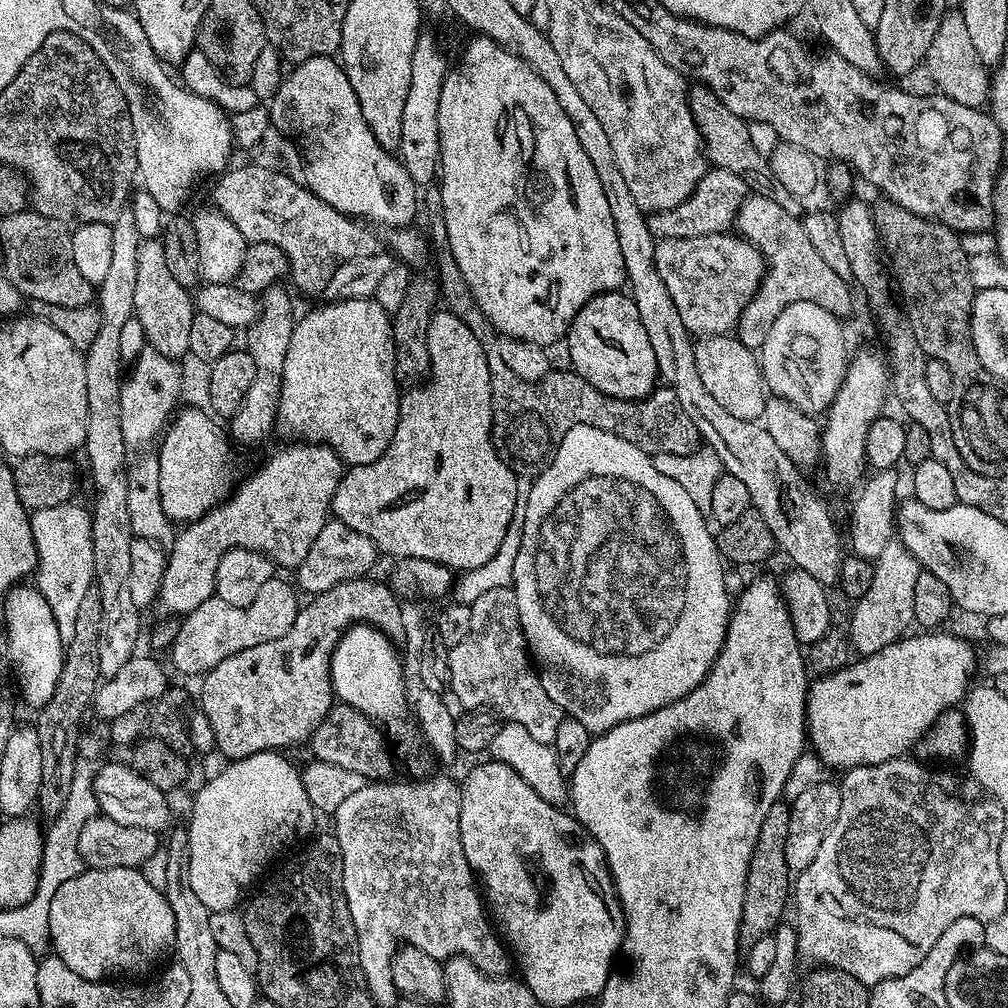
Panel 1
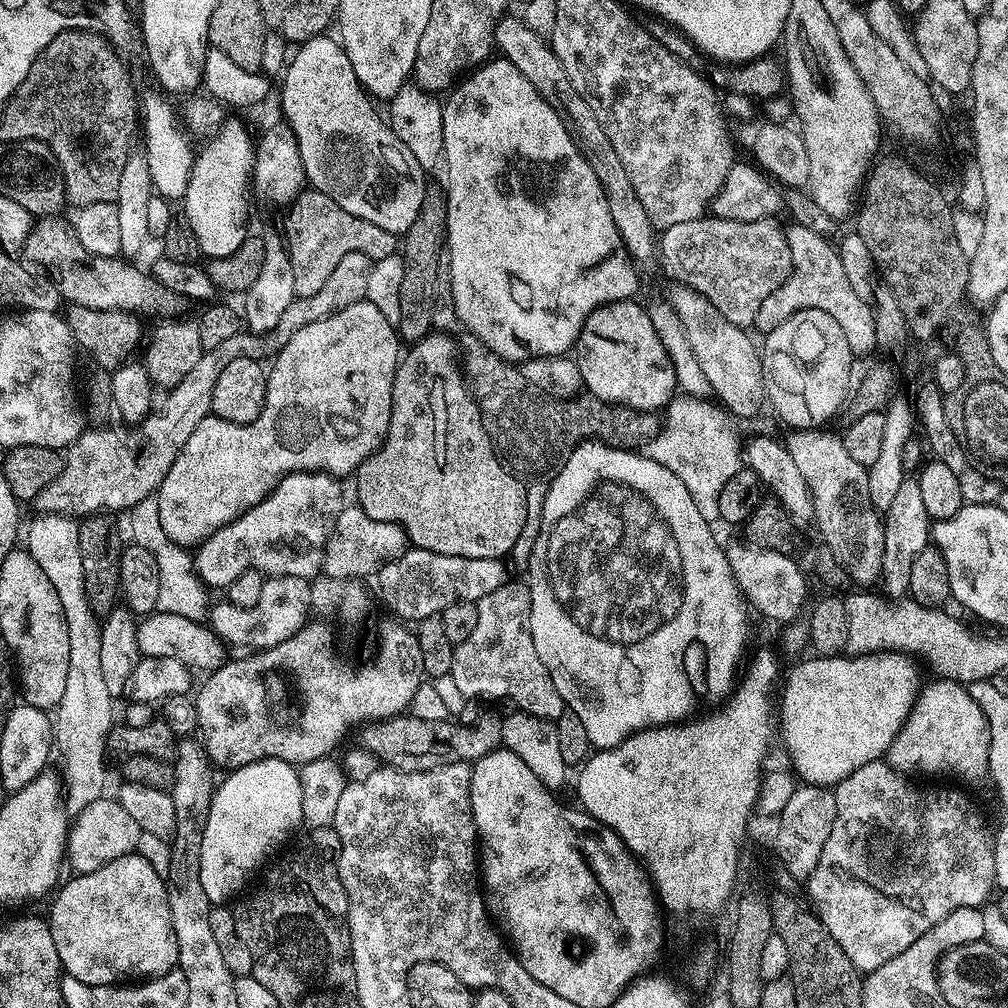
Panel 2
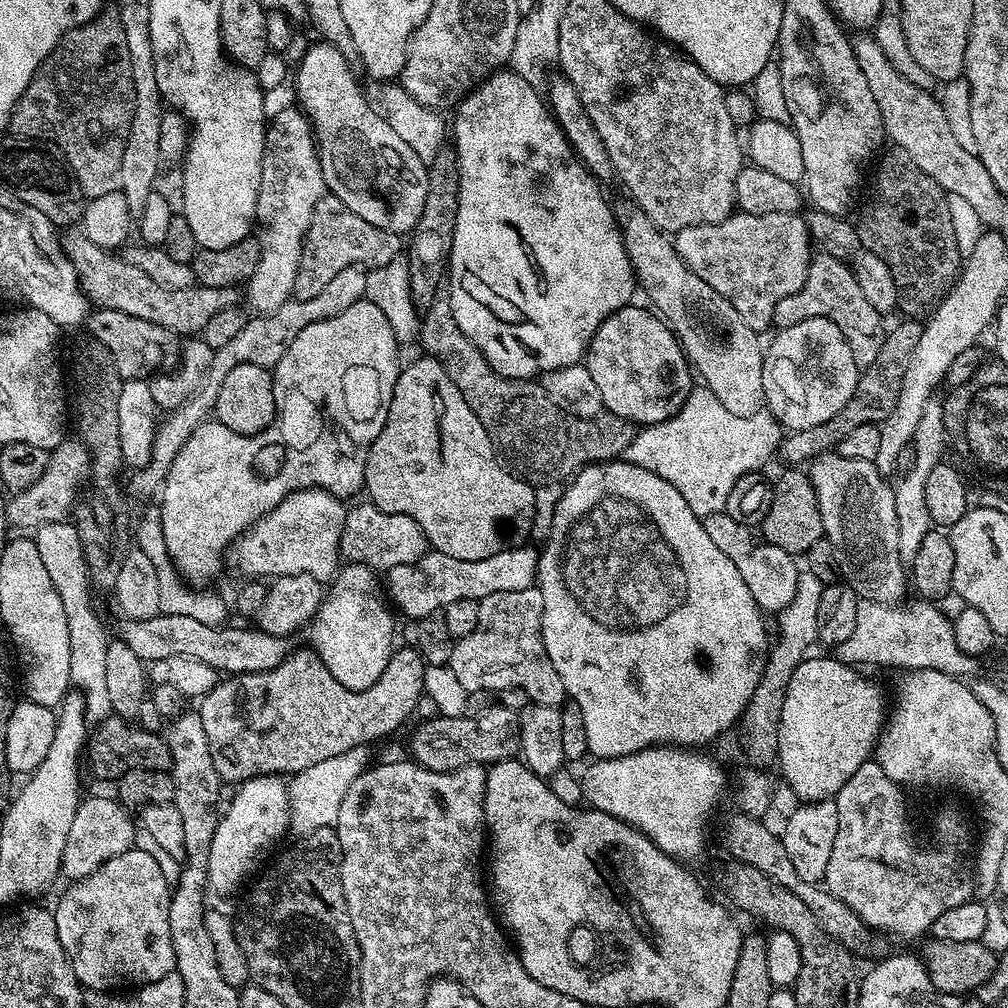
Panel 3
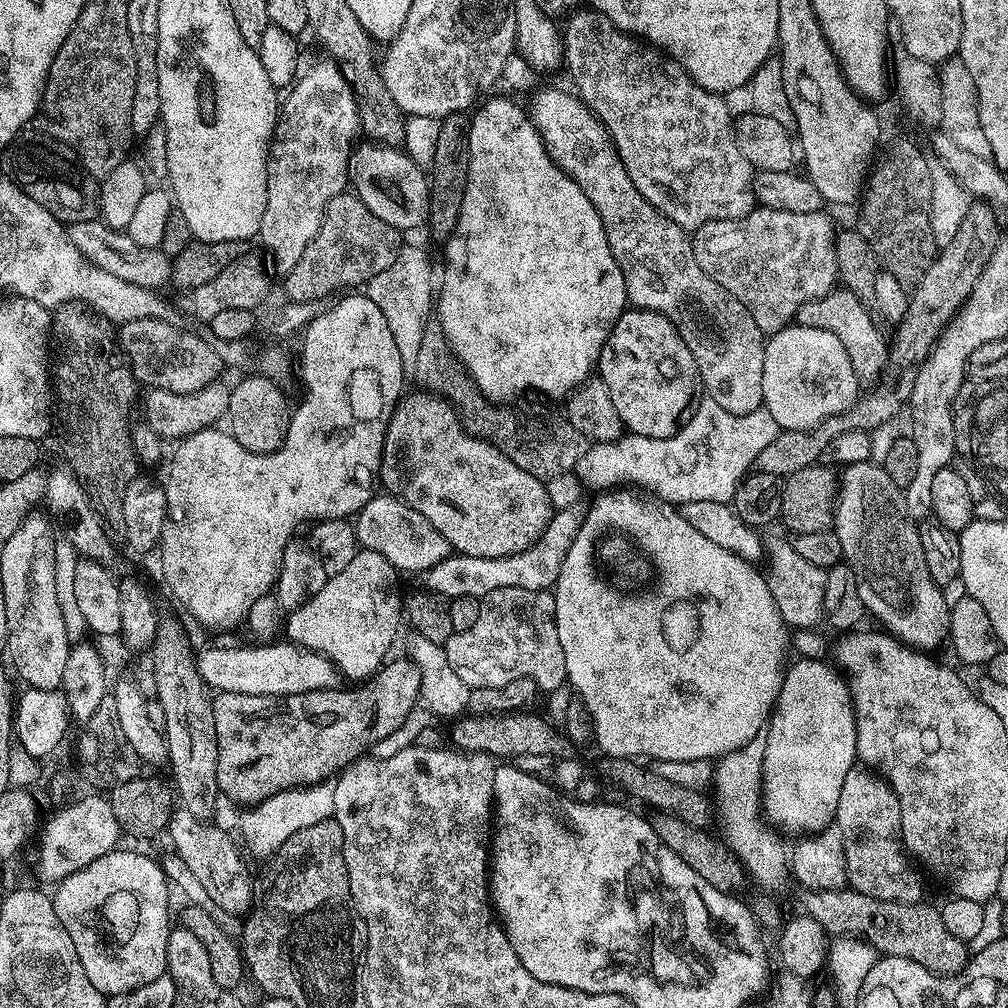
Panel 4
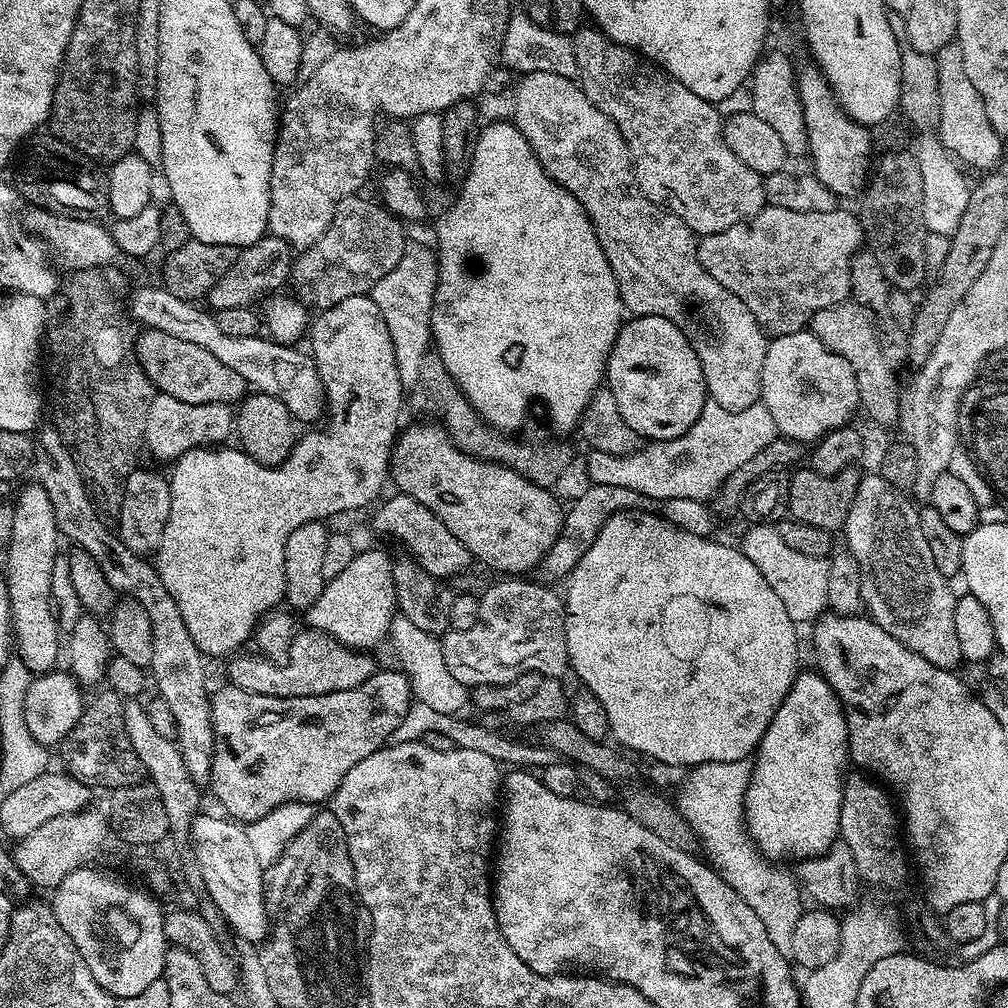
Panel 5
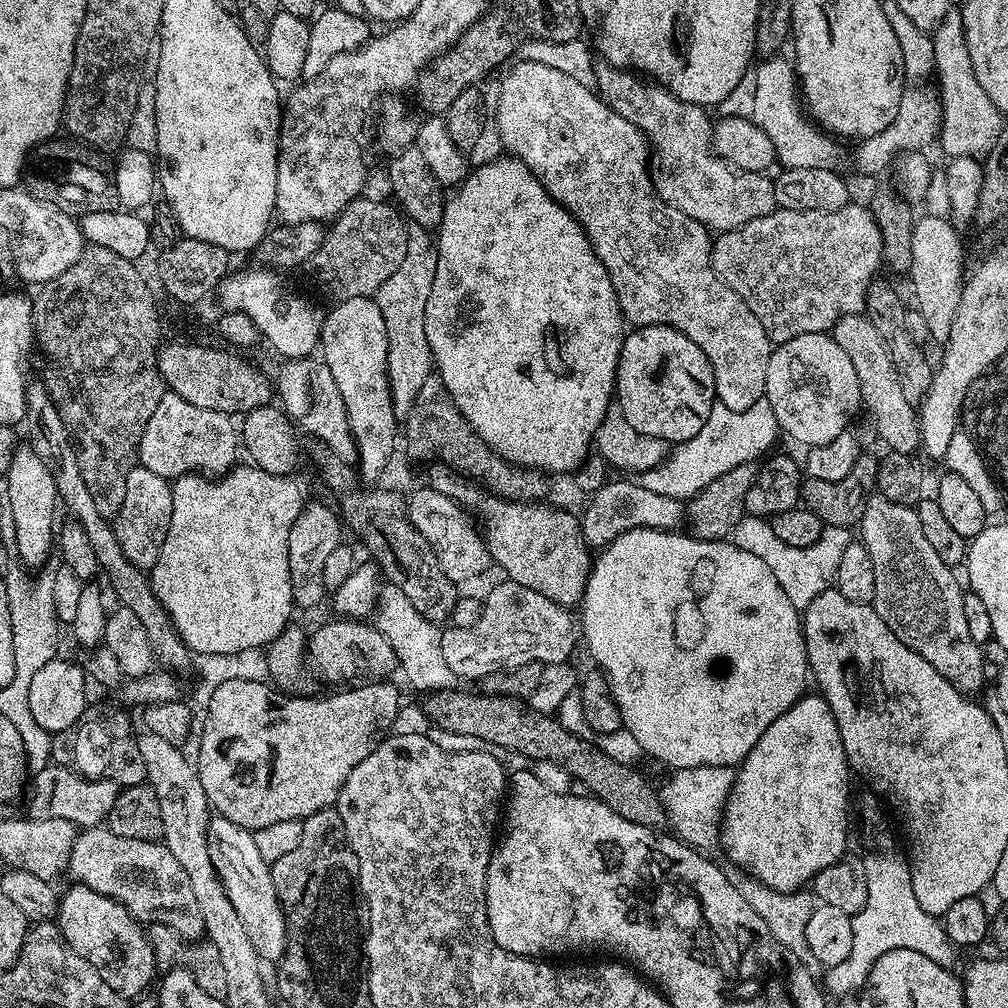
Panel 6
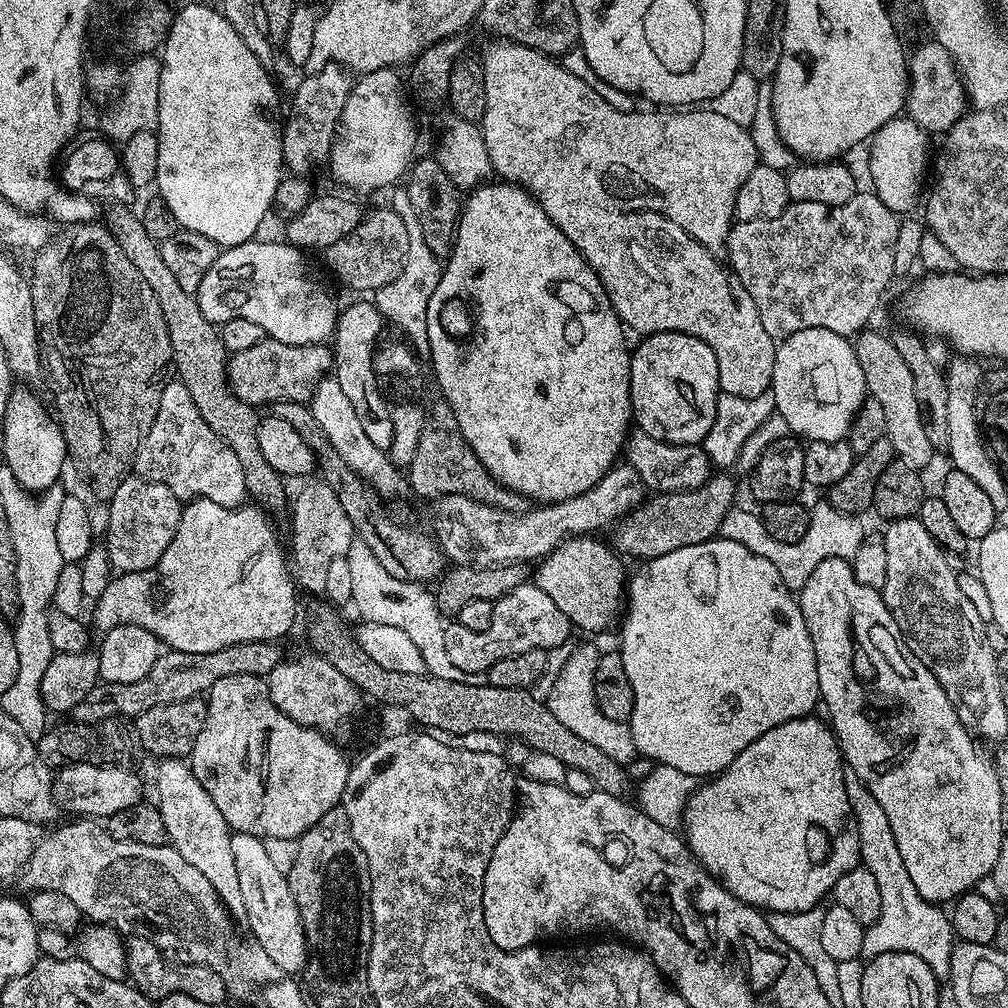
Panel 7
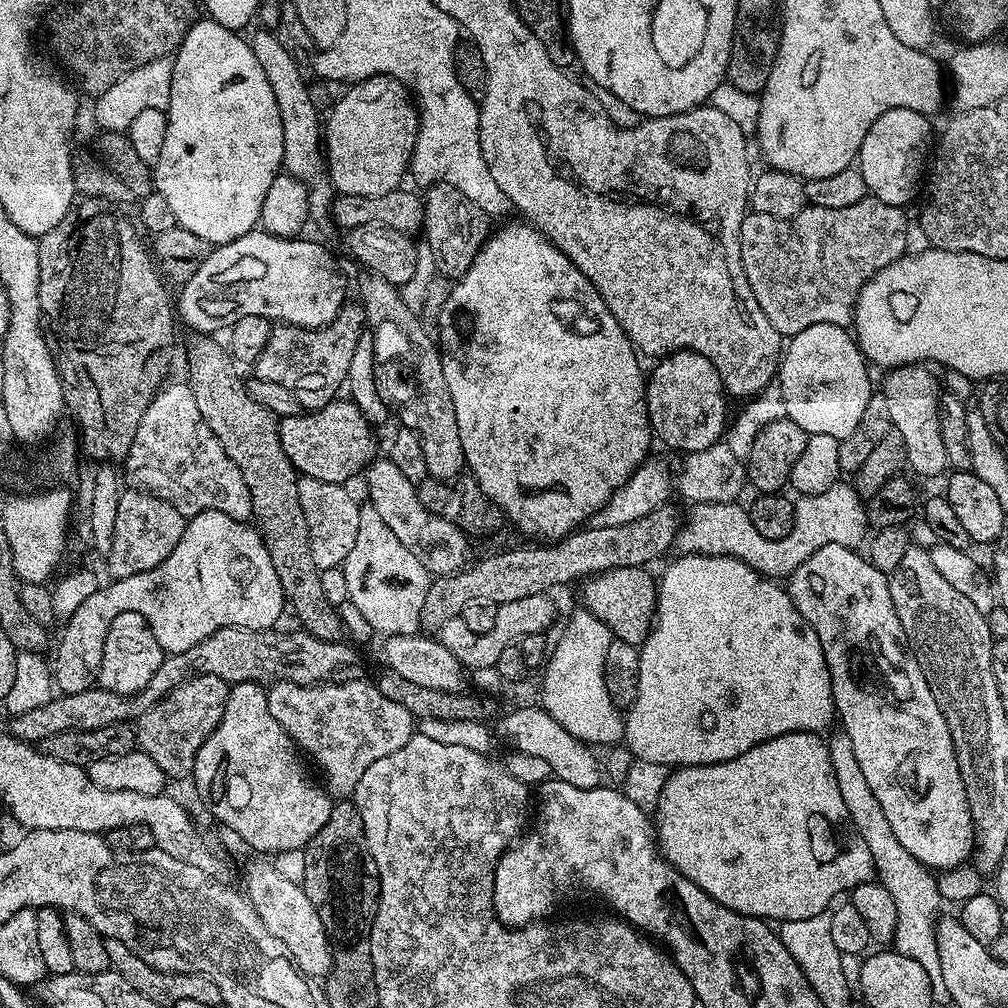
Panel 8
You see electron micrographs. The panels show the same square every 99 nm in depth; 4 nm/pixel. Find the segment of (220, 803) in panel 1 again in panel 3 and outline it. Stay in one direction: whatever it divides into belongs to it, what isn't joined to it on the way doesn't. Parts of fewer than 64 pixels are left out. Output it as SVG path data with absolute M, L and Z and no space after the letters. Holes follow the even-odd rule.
M253 776L252 779L243 781L239 785L236 797L228 804L228 809L223 809L222 815L216 821L214 840L210 842L210 858L208 859L208 888L211 891L221 892L228 896L240 888L240 883L252 872L256 859L271 846L275 840L284 836L284 831L289 831L288 822L288 786L279 776Z

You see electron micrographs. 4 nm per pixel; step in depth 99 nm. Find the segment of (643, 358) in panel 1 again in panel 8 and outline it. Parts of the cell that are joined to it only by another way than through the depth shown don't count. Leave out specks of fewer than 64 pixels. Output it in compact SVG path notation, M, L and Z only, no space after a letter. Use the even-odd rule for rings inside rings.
M672 352L657 359L655 364L656 369L646 380L648 423L655 439L677 448L680 454L701 452L721 443L730 420L730 400L710 358L702 358L702 354L697 352Z

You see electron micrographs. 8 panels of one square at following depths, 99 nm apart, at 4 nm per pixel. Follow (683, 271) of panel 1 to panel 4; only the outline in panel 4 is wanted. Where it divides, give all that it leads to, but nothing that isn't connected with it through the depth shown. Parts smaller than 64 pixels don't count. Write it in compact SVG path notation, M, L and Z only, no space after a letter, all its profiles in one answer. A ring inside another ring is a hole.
M759 206L752 209L750 214L746 214L737 220L715 220L714 222L706 222L701 228L695 229L691 233L690 239L692 249L694 250L694 258L698 262L698 266L702 266L702 270L710 278L714 278L714 282L718 282L718 286L722 286L722 290L726 290L734 298L738 298L738 302L742 302L742 306L746 306L746 310L750 314L750 318L754 318L754 322L765 334L773 332L781 332L783 328L789 327L793 323L794 317L784 308L784 312L770 312L770 282L774 278L776 280L792 280L792 278L838 278L836 275L836 259L834 258L834 242L836 241L836 232L832 228L832 220L828 216L824 216L823 211L811 212L810 214L794 214L790 210L770 210L769 208L761 208ZM780 262L820 262L820 264L780 264Z

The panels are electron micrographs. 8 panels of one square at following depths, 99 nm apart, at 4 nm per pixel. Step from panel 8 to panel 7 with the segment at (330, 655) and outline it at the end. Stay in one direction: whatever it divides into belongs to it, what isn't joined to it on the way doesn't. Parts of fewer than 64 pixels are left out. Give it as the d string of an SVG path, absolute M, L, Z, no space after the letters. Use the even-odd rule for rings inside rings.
M271 640L262 642L246 642L245 644L235 644L226 646L226 650L214 650L214 654L186 654L185 652L173 652L171 650L161 651L159 658L150 666L150 674L146 678L138 678L138 682L110 682L109 684L98 682L82 702L72 705L70 713L71 719L78 724L97 724L106 718L135 718L141 716L146 710L154 706L166 706L170 702L182 702L183 700L195 700L203 697L212 683L218 678L230 678L230 674L250 674L261 678L267 677L274 666L278 666L282 659L280 653L281 645Z

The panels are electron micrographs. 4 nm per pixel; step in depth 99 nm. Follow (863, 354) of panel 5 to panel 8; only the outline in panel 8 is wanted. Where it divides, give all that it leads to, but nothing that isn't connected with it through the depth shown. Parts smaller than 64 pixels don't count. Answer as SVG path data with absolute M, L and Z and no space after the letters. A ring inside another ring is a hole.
M904 364L901 368L893 368L882 385L882 391L886 398L886 411L892 420L894 431L902 438L904 449L908 455L907 467L913 468L920 476L936 476L939 472L947 473L950 465L946 458L946 445L942 442L942 430L940 429L940 401L942 399L942 384L931 372L931 367L924 364Z

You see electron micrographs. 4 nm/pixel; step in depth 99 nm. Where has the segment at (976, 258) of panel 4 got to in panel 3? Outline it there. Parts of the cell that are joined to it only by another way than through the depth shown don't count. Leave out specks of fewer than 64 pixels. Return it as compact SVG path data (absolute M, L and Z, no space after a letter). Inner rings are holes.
M918 319L904 320L893 332L891 329L884 337L882 350L878 350L878 358L874 358L872 365L861 371L850 402L846 402L846 406L842 406L834 418L818 426L810 426L810 430L788 432L780 441L779 459L784 459L788 466L807 465L821 453L833 451L836 444L842 442L842 438L846 438L846 434L850 434L857 426L883 424L890 410L894 410L894 402L898 402L898 390L902 390L902 377L910 366L910 354L914 354L914 346L918 346L921 327Z

